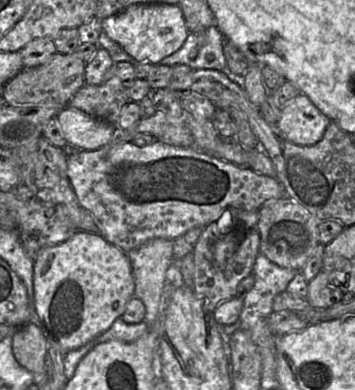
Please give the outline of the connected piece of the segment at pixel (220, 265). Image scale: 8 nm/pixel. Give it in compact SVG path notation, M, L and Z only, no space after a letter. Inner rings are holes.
M228 209L214 222L205 226L193 250L193 290L214 311L221 303L236 297L239 283L252 273L260 253L258 210Z

